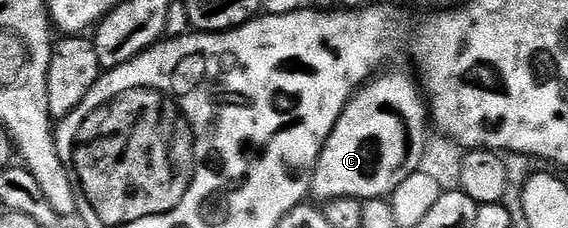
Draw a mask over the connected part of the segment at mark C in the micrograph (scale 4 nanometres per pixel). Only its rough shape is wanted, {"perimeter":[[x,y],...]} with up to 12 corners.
{"perimeter":[[385,73],[350,98],[310,174],[319,202],[386,199],[420,169],[428,102]]}

